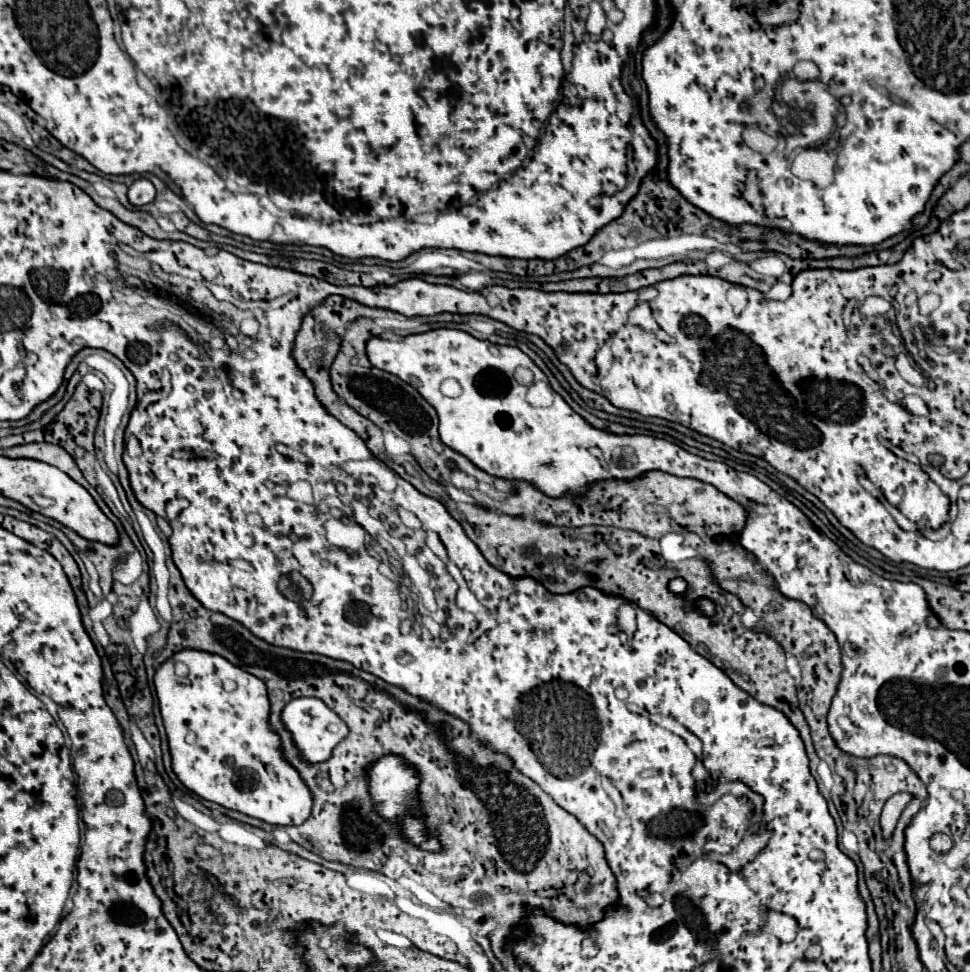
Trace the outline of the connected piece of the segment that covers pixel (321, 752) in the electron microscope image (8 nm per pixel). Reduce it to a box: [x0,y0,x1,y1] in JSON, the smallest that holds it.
[282,698,348,764]

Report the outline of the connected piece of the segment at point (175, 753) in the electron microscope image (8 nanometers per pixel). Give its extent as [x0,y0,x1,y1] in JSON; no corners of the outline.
[154,650,312,826]

